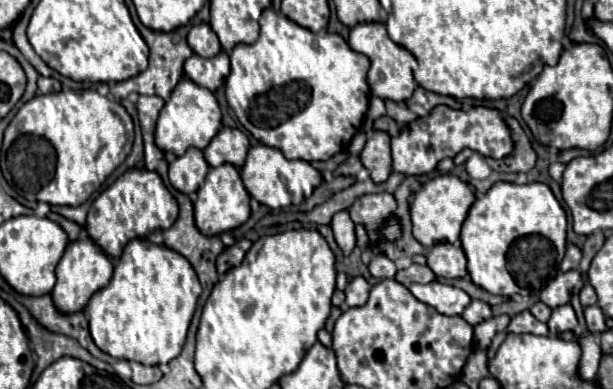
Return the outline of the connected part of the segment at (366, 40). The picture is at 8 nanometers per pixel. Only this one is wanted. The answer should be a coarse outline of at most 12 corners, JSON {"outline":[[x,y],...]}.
{"outline":[[357,24],[349,46],[371,60],[373,96],[411,98],[415,58],[383,24]]}

